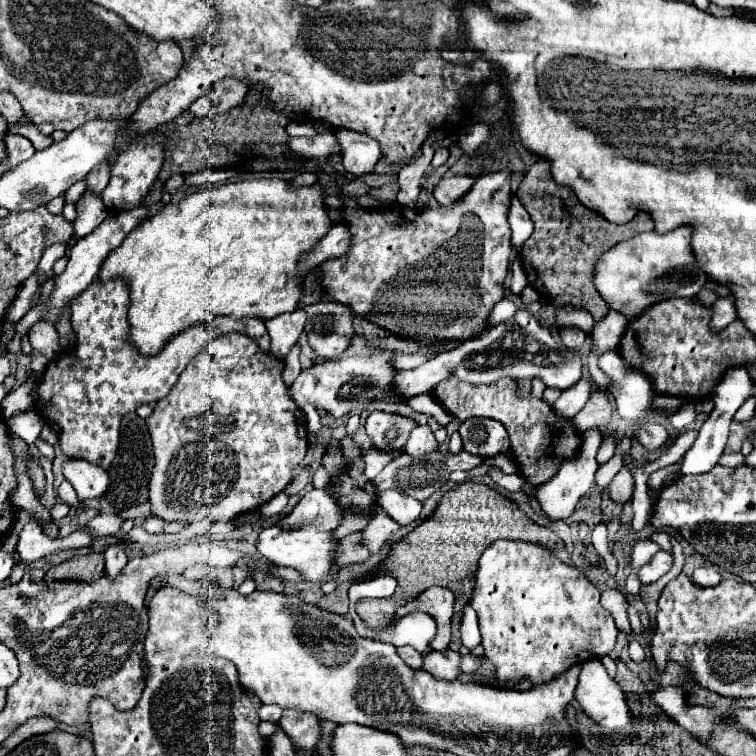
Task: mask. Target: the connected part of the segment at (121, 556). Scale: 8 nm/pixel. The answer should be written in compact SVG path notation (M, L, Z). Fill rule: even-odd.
M124 541L106 547L104 555L106 555L106 569L104 569L104 571L106 571L110 577L114 577L116 573L120 573L120 569L122 569L122 567L126 565L126 561L128 561Z

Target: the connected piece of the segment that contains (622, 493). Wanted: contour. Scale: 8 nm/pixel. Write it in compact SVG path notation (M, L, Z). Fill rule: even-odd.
M624 465L620 469L620 473L612 479L610 483L610 495L614 501L620 501L620 503L626 503L630 501L632 497L632 489L634 489L634 479L632 479L632 473L630 473L630 467Z

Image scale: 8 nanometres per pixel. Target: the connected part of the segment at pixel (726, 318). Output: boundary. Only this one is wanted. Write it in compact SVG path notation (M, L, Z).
M732 295L720 297L712 307L714 307L714 329L724 329L726 325L730 325L730 321L738 317L736 301Z

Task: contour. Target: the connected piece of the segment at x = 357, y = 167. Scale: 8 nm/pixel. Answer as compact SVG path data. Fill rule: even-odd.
M334 129L336 141L342 147L342 163L344 169L354 175L372 173L374 165L380 159L380 147L374 139L366 135L358 135L350 129Z

